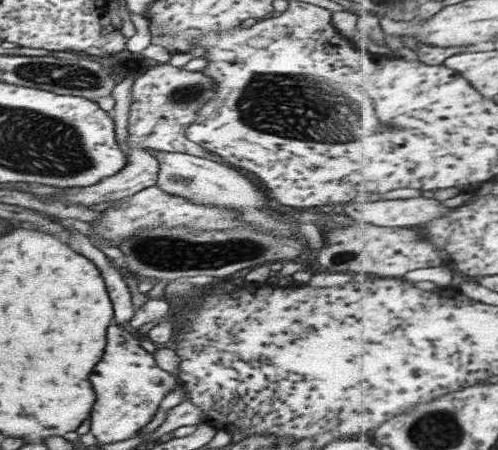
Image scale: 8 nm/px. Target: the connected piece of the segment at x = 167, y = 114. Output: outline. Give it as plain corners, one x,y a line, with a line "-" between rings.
167,62
157,63
133,79
130,95
132,98
127,117
127,146
129,149
125,167
98,184
89,187
71,188
68,191
53,194
52,199
60,199
66,204
99,204
126,199
134,193
155,186
158,163
150,150
154,152
184,153
193,157
205,158
208,151
199,148
186,137
186,126
194,123
197,109
215,96
215,83
201,71
186,71
173,67

